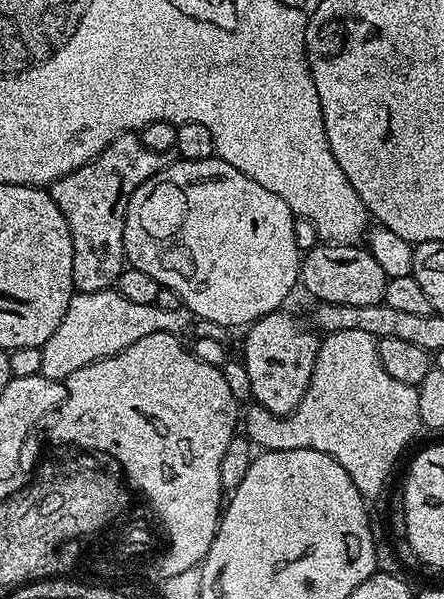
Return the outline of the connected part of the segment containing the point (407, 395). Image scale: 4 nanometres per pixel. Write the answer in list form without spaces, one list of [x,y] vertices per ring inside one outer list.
[[[347,330],[334,332],[321,341],[320,351],[314,364],[314,372],[310,376],[310,384],[290,414],[283,416],[271,414],[258,405],[251,407],[248,415],[243,415],[242,430],[257,447],[264,450],[317,450],[342,464],[354,480],[358,492],[365,499],[372,500],[384,490],[400,453],[412,442],[422,427],[418,416],[418,392],[415,386],[402,384],[382,368],[382,360],[378,354],[377,339],[370,332]]]

